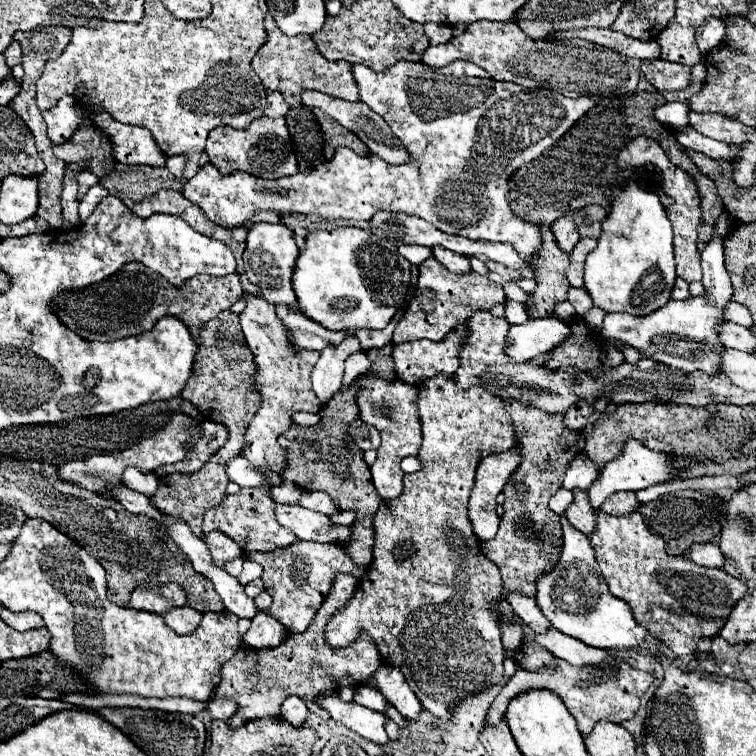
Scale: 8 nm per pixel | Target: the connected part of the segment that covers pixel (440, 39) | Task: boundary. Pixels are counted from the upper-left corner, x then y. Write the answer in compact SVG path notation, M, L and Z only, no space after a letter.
M425 24L425 36L429 38L431 46L447 44L453 38L453 32L449 26L439 26L439 24Z

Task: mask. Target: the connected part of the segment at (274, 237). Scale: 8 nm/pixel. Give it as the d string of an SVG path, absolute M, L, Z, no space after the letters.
M253 224L247 234L247 250L243 254L245 274L251 284L259 286L259 294L271 304L287 304L295 312L301 312L295 290L293 290L293 272L297 266L299 248L291 230L285 224Z

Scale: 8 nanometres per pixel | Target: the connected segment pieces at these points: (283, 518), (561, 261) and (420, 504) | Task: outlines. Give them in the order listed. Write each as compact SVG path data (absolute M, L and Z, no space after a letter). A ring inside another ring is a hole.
M277 504L275 506L277 522L285 528L289 528L297 538L311 540L311 542L331 542L331 544L343 544L349 538L349 526L333 526L325 514L301 508L299 504Z
M541 226L543 230L543 246L541 252L535 256L541 256L543 268L537 268L537 290L531 294L533 306L529 308L529 314L533 318L547 318L553 310L553 306L561 300L567 300L569 292L569 280L565 276L565 270L569 268L569 260L559 248L553 244L553 236L549 236L549 226Z
M439 372L417 388L417 408L423 426L423 444L417 454L421 468L405 474L401 496L381 502L373 520L375 546L373 562L367 566L367 580L361 580L349 602L327 620L325 642L331 648L347 648L359 634L371 636L381 652L383 664L395 666L405 674L407 684L423 708L441 720L451 720L459 700L467 700L503 682L505 648L501 646L501 632L489 604L505 590L499 568L491 560L485 560L479 540L469 528L467 500L479 460L493 452L511 450L515 446L515 432L503 400L485 392L481 386L463 390L455 378ZM403 544L413 544L415 552L405 560L397 560L395 550Z

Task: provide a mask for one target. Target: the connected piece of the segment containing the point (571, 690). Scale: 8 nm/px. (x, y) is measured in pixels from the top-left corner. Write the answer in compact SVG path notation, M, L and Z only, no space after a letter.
M563 660L557 662L557 666L553 668L545 668L545 672L529 672L529 670L519 668L515 676L503 686L501 694L493 700L491 708L487 710L483 726L485 724L497 726L499 722L503 722L507 706L515 696L535 690L535 688L547 688L565 702L567 710L577 718L579 732L587 736L599 720L617 722L617 724L621 724L623 720L631 720L639 708L641 696L647 692L651 682L653 678L649 672L635 670L623 660L609 660L609 664L601 664L601 668L577 668L577 666L565 664Z

